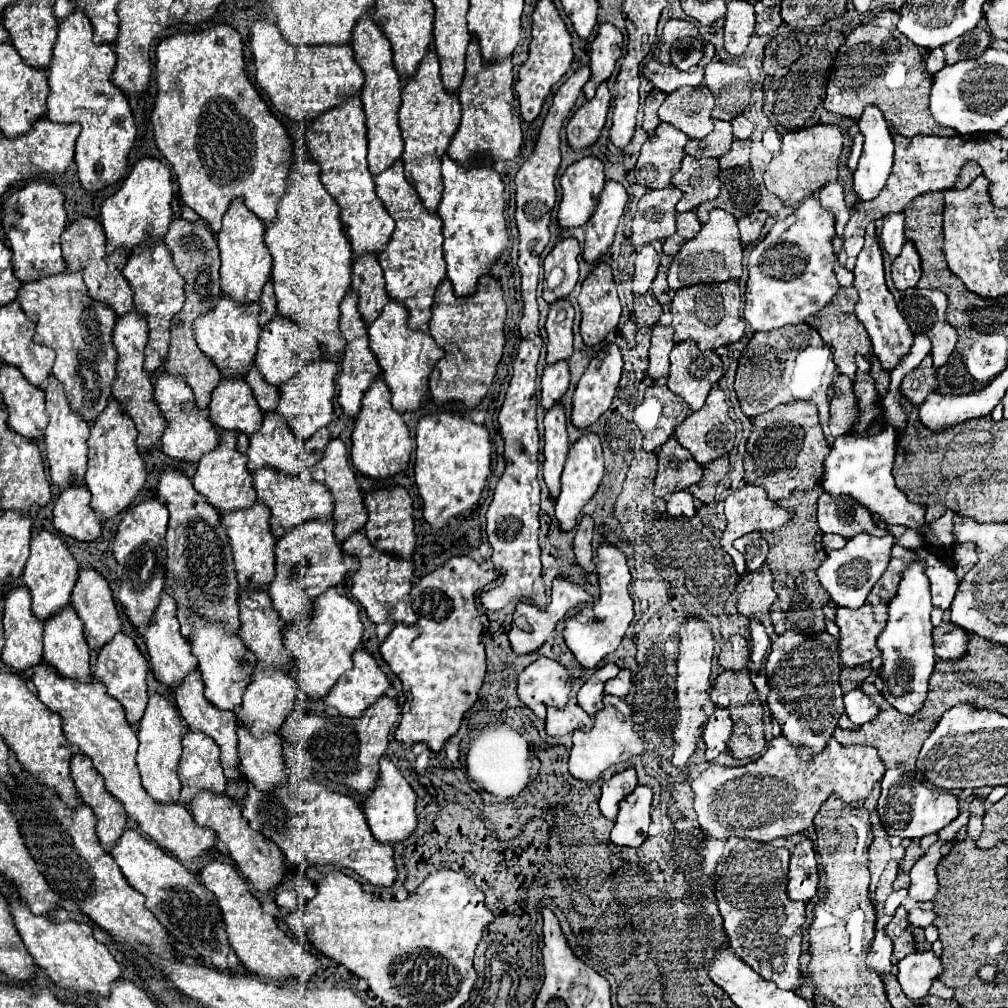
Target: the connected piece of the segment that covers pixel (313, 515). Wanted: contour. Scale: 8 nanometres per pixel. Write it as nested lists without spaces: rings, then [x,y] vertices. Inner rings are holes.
[[[262,468],[254,472],[254,490],[256,490],[258,502],[266,504],[272,510],[270,532],[276,540],[284,536],[288,530],[296,528],[298,524],[304,524],[306,520],[328,520],[328,516],[332,516],[332,510],[334,510],[332,494],[324,484],[302,482],[298,476],[286,476],[272,468]]]

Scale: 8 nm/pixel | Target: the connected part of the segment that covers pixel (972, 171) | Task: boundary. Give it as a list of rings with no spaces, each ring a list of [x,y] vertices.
[[[968,162],[964,168],[962,168],[962,172],[960,172],[960,178],[958,178],[958,182],[956,182],[954,188],[959,190],[964,190],[974,178],[978,178],[982,172],[980,172],[980,168],[978,168],[978,164],[976,162]]]

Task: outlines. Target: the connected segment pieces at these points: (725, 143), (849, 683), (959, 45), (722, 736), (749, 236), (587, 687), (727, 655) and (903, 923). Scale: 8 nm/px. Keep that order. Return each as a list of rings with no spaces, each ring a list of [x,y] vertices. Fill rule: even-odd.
[[[714,120],[714,130],[702,138],[702,140],[688,140],[686,144],[686,154],[694,158],[710,156],[710,158],[720,158],[724,152],[730,150],[732,144],[732,124],[724,120]]]
[[[864,664],[860,668],[842,668],[840,672],[840,686],[842,686],[842,692],[850,692],[854,688],[860,686],[860,682],[864,682],[872,672],[872,666],[870,664]]]
[[[976,26],[974,30],[958,36],[958,40],[952,40],[950,44],[942,46],[944,54],[946,54],[946,64],[956,64],[958,60],[966,60],[966,58],[976,58],[982,52],[986,52],[986,48],[990,48],[992,36],[984,26]]]
[[[716,708],[708,720],[704,730],[704,744],[706,744],[706,760],[712,762],[726,750],[726,740],[732,732],[732,720],[726,708]]]
[[[754,212],[742,220],[738,220],[738,228],[740,228],[740,242],[744,246],[756,242],[760,238],[760,232],[762,232],[762,226],[766,222],[768,214],[766,212]]]
[[[606,664],[596,670],[596,674],[580,688],[578,692],[578,706],[588,714],[594,716],[602,710],[602,696],[604,696],[604,684],[614,678],[620,672],[616,664]]]
[[[734,636],[730,638],[720,652],[720,664],[724,668],[732,668],[732,670],[742,670],[746,668],[750,660],[750,644],[746,638],[742,636]]]
[[[900,906],[894,914],[894,918],[890,920],[890,924],[886,926],[886,936],[890,936],[892,944],[894,944],[894,958],[902,960],[904,956],[908,956],[910,952],[914,952],[914,940],[912,934],[908,932],[908,912]]]

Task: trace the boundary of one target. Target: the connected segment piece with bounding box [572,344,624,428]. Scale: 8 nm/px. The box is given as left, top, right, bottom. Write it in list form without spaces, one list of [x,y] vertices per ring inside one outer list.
[[[618,344],[608,348],[608,356],[604,360],[594,358],[590,362],[572,398],[572,424],[576,428],[592,426],[610,408],[620,382],[622,364]]]

